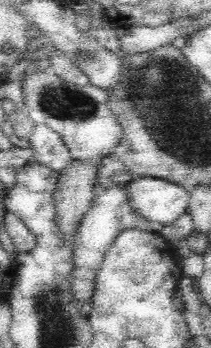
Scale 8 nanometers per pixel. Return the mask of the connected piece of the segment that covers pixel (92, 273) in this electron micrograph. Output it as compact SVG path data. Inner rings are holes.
M110 186L104 190L96 190L96 196L92 200L92 206L88 208L88 212L82 218L82 224L78 228L78 234L74 238L74 270L72 270L72 290L76 300L82 304L86 304L88 300L92 300L94 296L94 288L96 288L96 278L98 272L102 268L102 262L106 258L106 252L112 248L112 244L116 242L116 238L120 236L122 230L146 230L160 234L164 230L164 226L160 222L150 222L146 218L142 218L140 214L134 212L134 208L130 206L128 200L128 192L122 186Z

